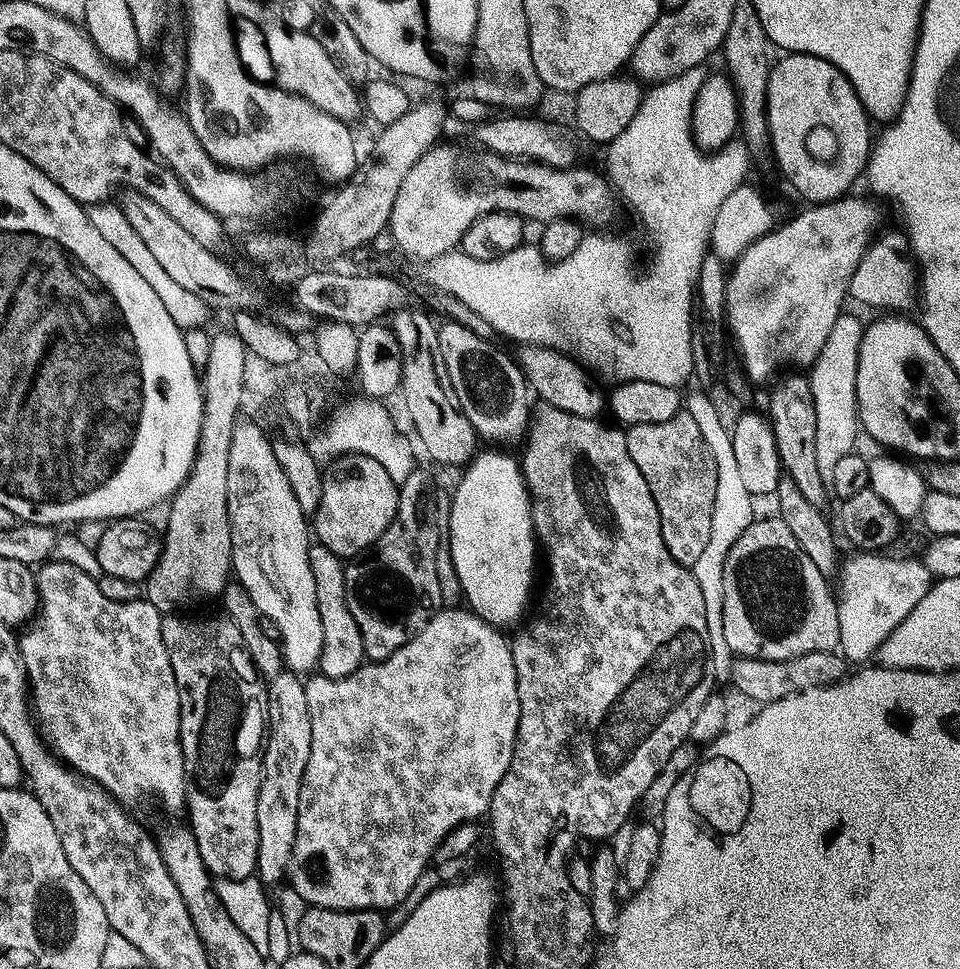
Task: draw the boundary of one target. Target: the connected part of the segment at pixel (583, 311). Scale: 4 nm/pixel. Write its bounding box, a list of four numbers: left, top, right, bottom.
[424,67,742,388]

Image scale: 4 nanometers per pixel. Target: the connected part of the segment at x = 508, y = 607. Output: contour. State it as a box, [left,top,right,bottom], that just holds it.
[446,450,538,626]

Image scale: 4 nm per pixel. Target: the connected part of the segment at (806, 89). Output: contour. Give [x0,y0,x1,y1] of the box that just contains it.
[768,52,874,202]

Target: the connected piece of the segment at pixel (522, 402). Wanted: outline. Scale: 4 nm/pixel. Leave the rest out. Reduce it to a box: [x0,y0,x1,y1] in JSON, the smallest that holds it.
[436,320,530,446]

